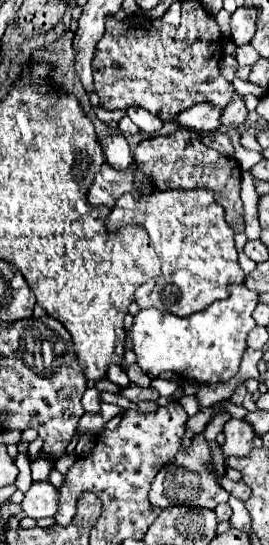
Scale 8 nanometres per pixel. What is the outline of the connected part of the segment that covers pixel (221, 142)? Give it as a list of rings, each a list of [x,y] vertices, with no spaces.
[[[203,133],[201,135],[201,141],[207,145],[207,147],[211,147],[211,149],[215,149],[215,151],[219,151],[219,153],[223,153],[223,155],[227,155],[227,157],[233,157],[235,155],[235,149],[233,149],[233,145],[231,145],[231,141],[229,141],[229,137],[227,135],[223,135],[223,133]]]

